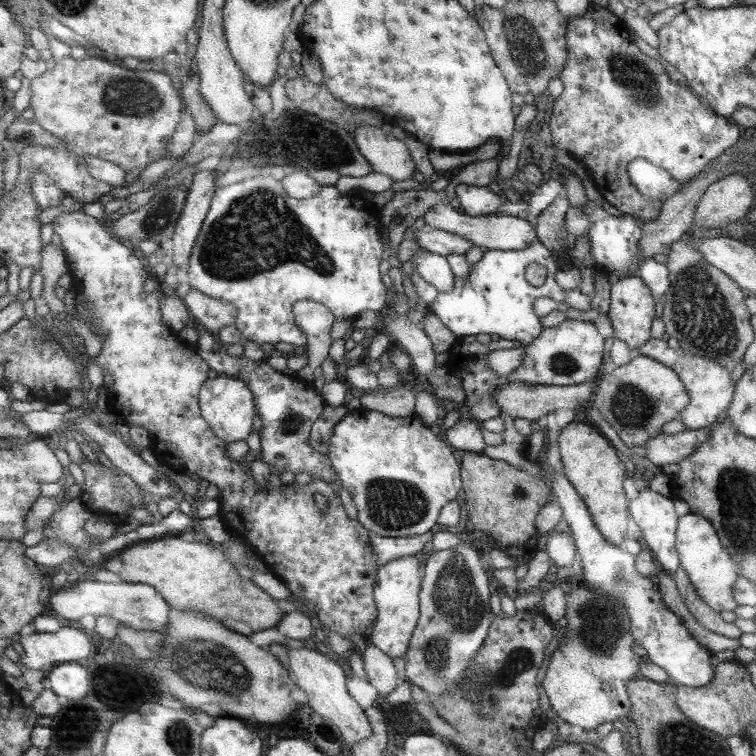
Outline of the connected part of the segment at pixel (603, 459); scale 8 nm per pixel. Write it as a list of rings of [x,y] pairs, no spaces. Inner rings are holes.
[[[573,420],[559,431],[557,440],[562,473],[571,483],[571,487],[581,496],[603,538],[621,547],[623,536],[627,532],[628,509],[621,488],[621,482],[625,478],[624,464],[619,462],[609,442],[603,436],[599,436],[593,428],[589,428],[589,425],[577,424],[577,421]]]

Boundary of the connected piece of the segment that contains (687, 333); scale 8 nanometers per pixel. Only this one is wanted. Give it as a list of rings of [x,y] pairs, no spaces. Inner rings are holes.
[[[687,241],[673,242],[666,257],[670,283],[660,316],[664,331],[677,340],[682,350],[710,359],[719,366],[734,367],[743,360],[754,340],[745,294],[737,288],[734,279],[707,262],[703,254]]]

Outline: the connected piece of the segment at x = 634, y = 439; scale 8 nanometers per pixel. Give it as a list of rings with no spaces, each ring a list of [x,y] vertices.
[[[637,355],[625,366],[618,367],[612,374],[597,379],[599,385],[594,391],[593,405],[601,413],[603,420],[609,424],[628,447],[642,446],[644,442],[653,439],[661,433],[662,427],[672,420],[679,421],[679,414],[690,401],[682,380],[670,367],[663,366],[647,356]]]

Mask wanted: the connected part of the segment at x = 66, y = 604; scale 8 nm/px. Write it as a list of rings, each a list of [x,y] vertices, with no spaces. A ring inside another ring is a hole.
[[[80,579],[68,587],[65,585],[64,588],[51,595],[51,610],[54,610],[56,616],[67,618],[67,620],[77,620],[75,624],[89,632],[92,632],[95,627],[95,619],[98,616],[110,616],[133,630],[163,633],[168,626],[170,609],[154,588],[143,583],[126,583],[125,581],[105,583]]]

